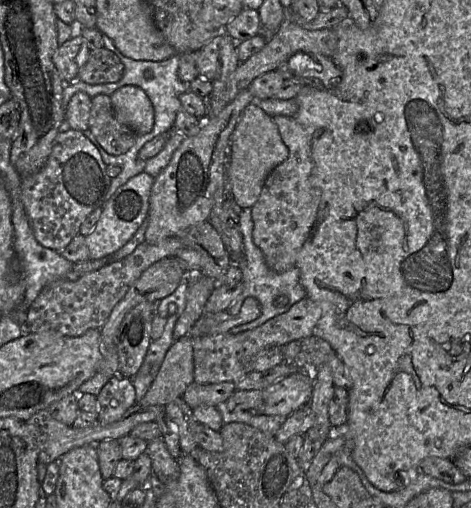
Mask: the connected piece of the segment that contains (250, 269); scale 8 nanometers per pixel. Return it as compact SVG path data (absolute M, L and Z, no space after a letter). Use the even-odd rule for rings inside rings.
M235 201L232 202L232 207L239 215L239 225L244 244L244 256L242 260L234 262L242 271L243 291L226 311L232 316L237 315L240 312L244 300L248 297L256 298L261 308L260 315L256 319L245 324L236 325L229 331L232 334L238 334L254 329L269 319L287 312L292 305L306 297L306 291L300 283L300 270L295 265L282 273L277 273L267 266L262 251L253 242L252 233L254 223L251 215L251 208L242 208ZM280 296L287 297L288 302L285 306L275 305L275 300Z

